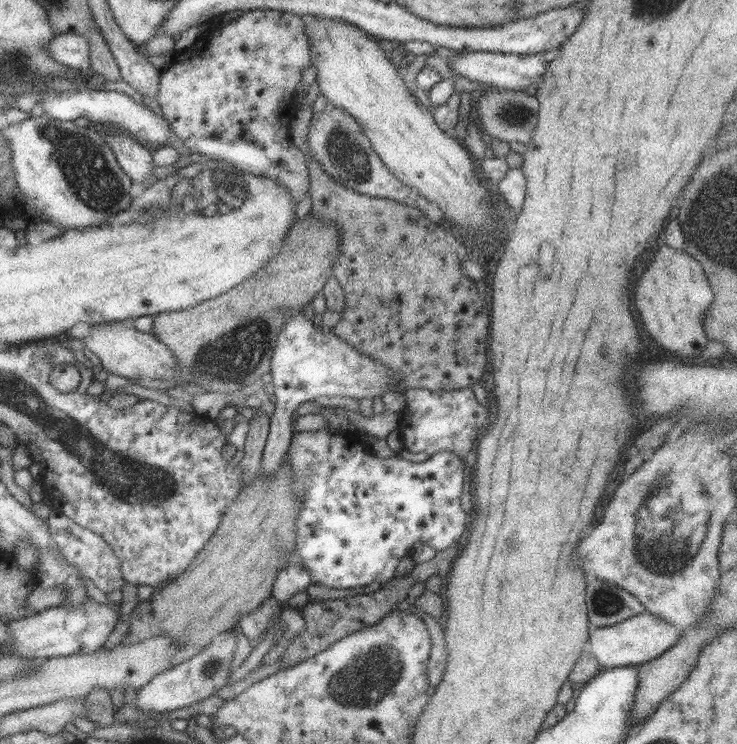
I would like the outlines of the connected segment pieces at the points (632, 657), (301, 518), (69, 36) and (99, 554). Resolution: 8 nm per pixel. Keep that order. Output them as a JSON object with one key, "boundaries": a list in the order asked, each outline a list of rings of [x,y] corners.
{"boundaries":[[[[644,610],[621,622],[593,629],[588,634],[586,649],[595,656],[597,664],[605,669],[625,667],[627,664],[641,665],[671,648],[681,634],[673,624]]],[[[324,428],[315,431],[294,432],[293,436],[291,436],[287,454],[290,456],[294,476],[301,481],[300,486],[303,487],[303,498],[301,498],[303,508],[295,516],[295,551],[303,560],[304,569],[310,574],[313,582],[317,584],[337,589],[355,589],[355,586],[364,587],[366,584],[371,584],[371,582],[384,584],[397,575],[395,566],[403,556],[410,554],[413,543],[417,540],[429,545],[435,551],[439,551],[454,544],[453,542],[456,542],[459,536],[463,534],[463,520],[465,520],[466,514],[461,510],[461,491],[464,488],[465,478],[464,464],[457,456],[451,455],[450,452],[440,452],[440,454],[435,454],[424,462],[407,462],[401,456],[393,456],[382,460],[371,454],[367,445],[356,435],[343,437],[341,434],[331,434],[327,428]]],[[[73,33],[57,34],[45,44],[45,51],[51,59],[81,70],[84,74],[89,70],[89,41]]],[[[52,507],[45,523],[47,523],[47,531],[49,531],[51,540],[57,545],[61,557],[67,563],[77,567],[77,570],[84,578],[89,579],[104,593],[121,588],[124,580],[120,572],[118,558],[114,556],[111,547],[101,536],[79,526],[79,524],[75,524],[71,519]]]]}

